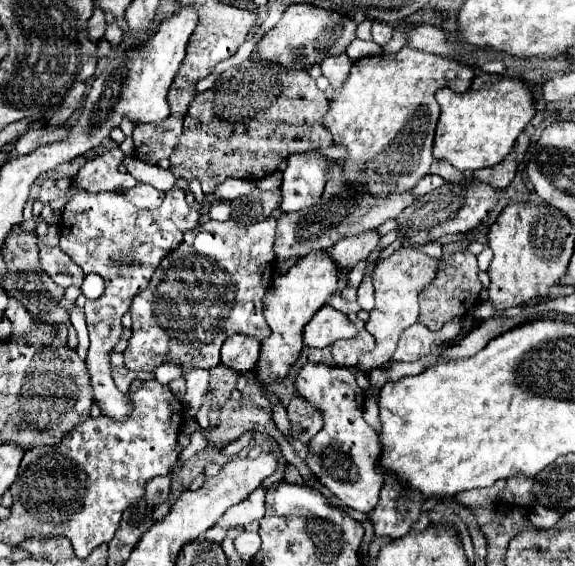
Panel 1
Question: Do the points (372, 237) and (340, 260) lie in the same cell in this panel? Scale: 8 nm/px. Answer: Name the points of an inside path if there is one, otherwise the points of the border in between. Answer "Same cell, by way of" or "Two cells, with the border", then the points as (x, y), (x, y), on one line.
Same cell, by way of (355, 246)

